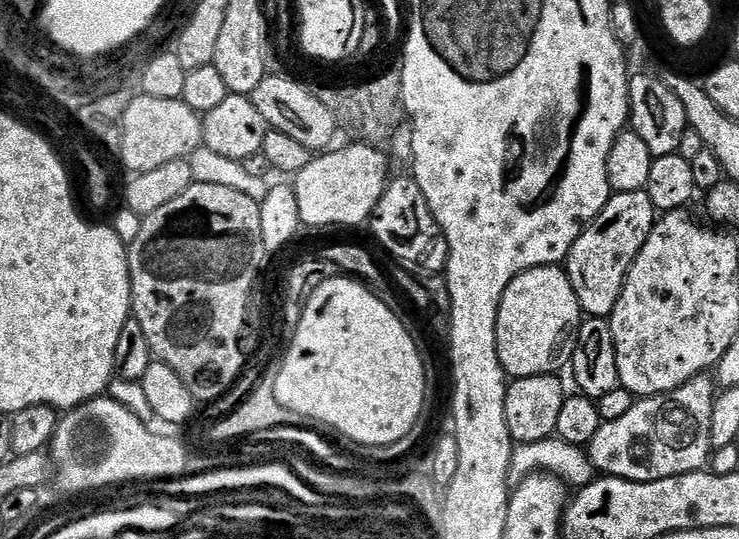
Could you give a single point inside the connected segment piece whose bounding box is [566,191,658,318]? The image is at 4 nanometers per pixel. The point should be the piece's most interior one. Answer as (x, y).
(597, 265)

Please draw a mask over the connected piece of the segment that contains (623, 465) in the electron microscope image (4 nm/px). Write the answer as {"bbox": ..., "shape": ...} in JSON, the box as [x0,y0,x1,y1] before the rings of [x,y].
{"bbox":[586,374,717,482],"shape":[[[701,374],[693,378],[689,384],[683,384],[681,388],[668,392],[665,396],[646,396],[637,399],[636,404],[630,406],[630,411],[622,414],[622,418],[603,421],[598,434],[594,434],[594,438],[586,446],[595,471],[634,482],[654,482],[662,478],[701,471],[709,463],[714,451],[710,442],[710,414],[717,392],[713,377]]]}

